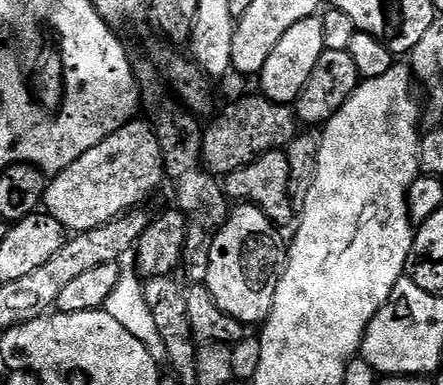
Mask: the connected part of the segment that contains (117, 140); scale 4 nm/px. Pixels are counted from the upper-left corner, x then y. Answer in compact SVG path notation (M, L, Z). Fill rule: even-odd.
M135 117L56 174L44 186L42 206L68 232L88 231L138 208L155 183L164 179L163 154L154 126Z

